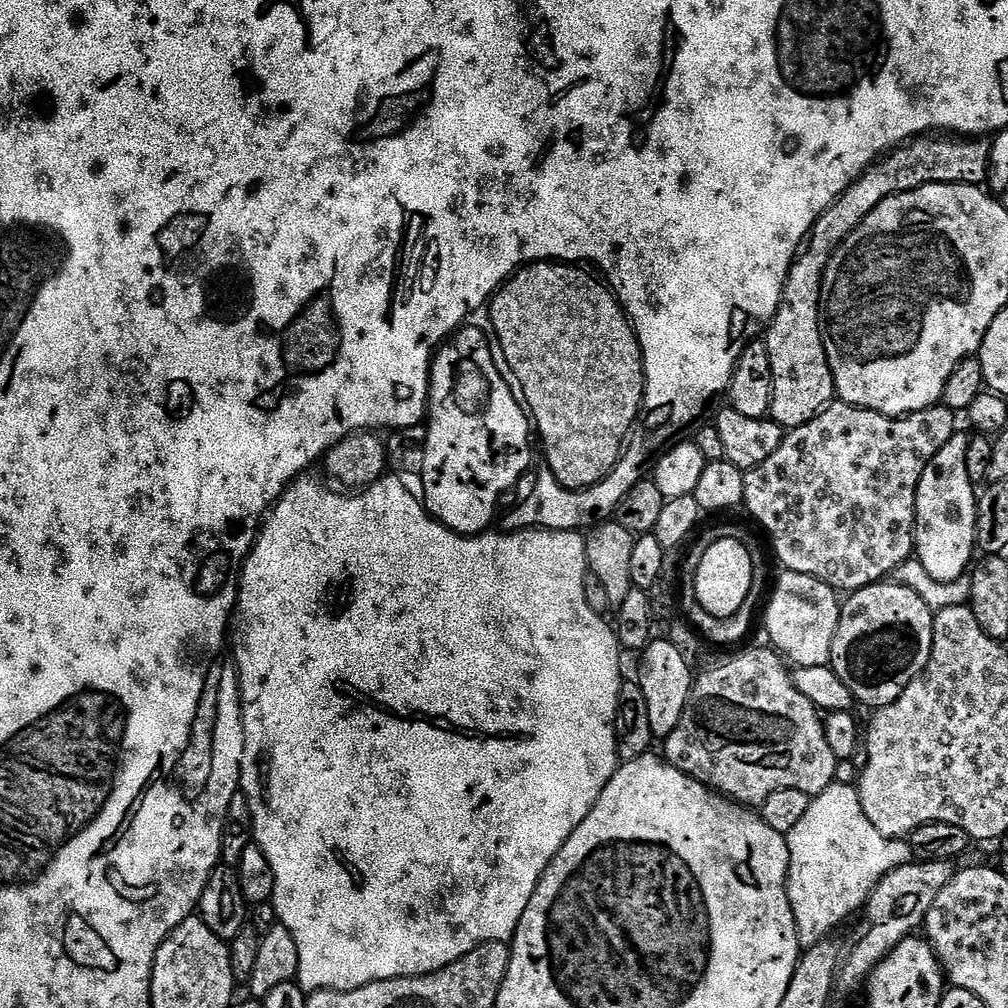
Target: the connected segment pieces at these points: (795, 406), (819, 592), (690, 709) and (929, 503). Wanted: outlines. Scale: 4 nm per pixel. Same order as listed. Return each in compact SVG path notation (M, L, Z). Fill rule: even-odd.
M921 134L879 157L816 219L802 251L788 271L776 316L766 328L772 375L770 416L781 428L791 430L810 422L833 403L836 396L836 383L820 333L820 295L822 278L828 275L842 241L850 238L880 203L898 192L909 192L927 184L980 186L989 179L991 171L992 145L987 139L946 134L944 144L944 134ZM932 156L938 156L938 160Z
M787 570L779 574L780 581L772 592L768 613L764 616L768 636L772 639L771 647L781 657L789 656L793 660L791 663L797 668L828 664L832 658L834 630L838 630L838 618L842 607L836 589L806 574Z
M771 647L752 648L749 652L744 652L741 656L736 656L733 660L728 660L725 664L720 664L717 668L712 668L704 677L697 679L692 685L692 696L688 699L686 710L680 719L680 726L675 728L671 734L663 741L664 752L668 763L674 765L682 774L694 778L698 783L705 784L714 792L719 792L721 796L726 796L730 800L735 800L737 804L745 806L759 806L764 803L774 790L802 790L802 794L814 797L822 790L826 790L837 779L836 767L838 761L834 750L830 750L830 745L826 742L824 733L824 721L821 713L806 698L804 694L798 694L798 690L792 687L792 677L785 670L780 670L781 657L777 655Z
M957 431L955 436L934 454L920 479L916 495L916 547L915 559L926 566L934 578L950 581L965 575L973 563L972 552L976 546L977 489L970 474L966 474L966 450L969 433ZM969 563L969 564L968 564Z

